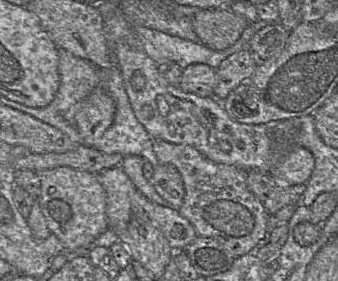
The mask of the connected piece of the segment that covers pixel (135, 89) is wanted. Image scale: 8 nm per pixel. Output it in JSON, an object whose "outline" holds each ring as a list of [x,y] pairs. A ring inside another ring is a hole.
{"outline":[[[128,44],[112,46],[113,63],[119,68],[126,93],[137,120],[154,138],[174,144],[185,144],[194,147],[207,159],[226,165],[233,165],[247,171],[265,171],[276,180],[291,186],[304,186],[315,167],[312,153],[302,146],[296,146],[282,161],[274,161],[271,151],[270,130],[265,125],[247,125],[232,120],[223,105],[215,97],[199,97],[183,92],[179,86],[169,84],[159,73],[158,65],[141,49]]]}

